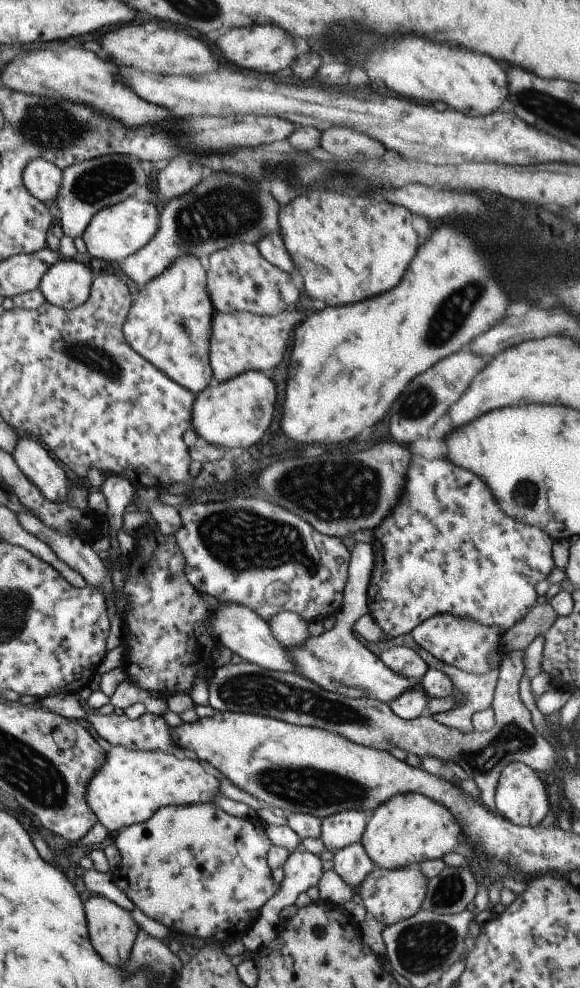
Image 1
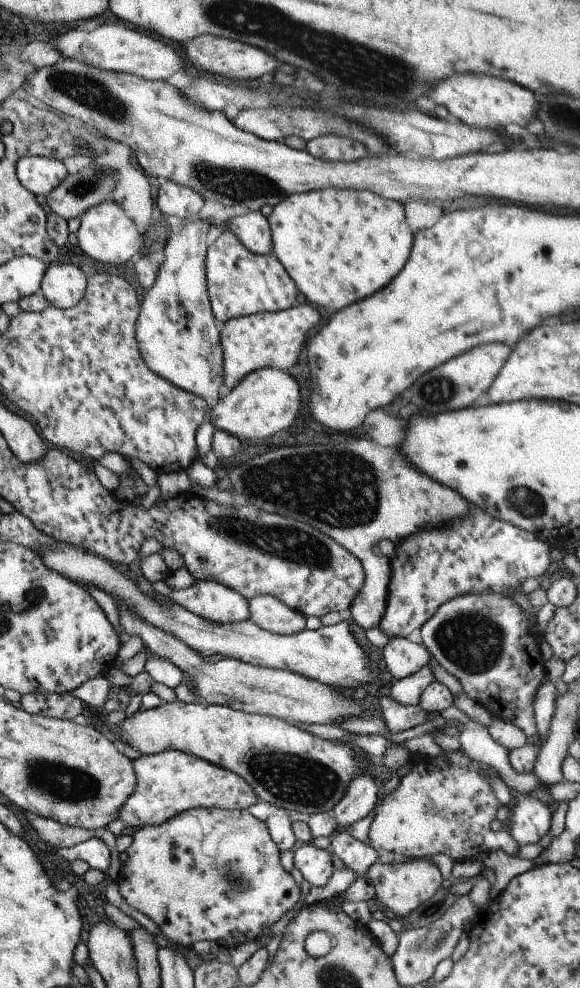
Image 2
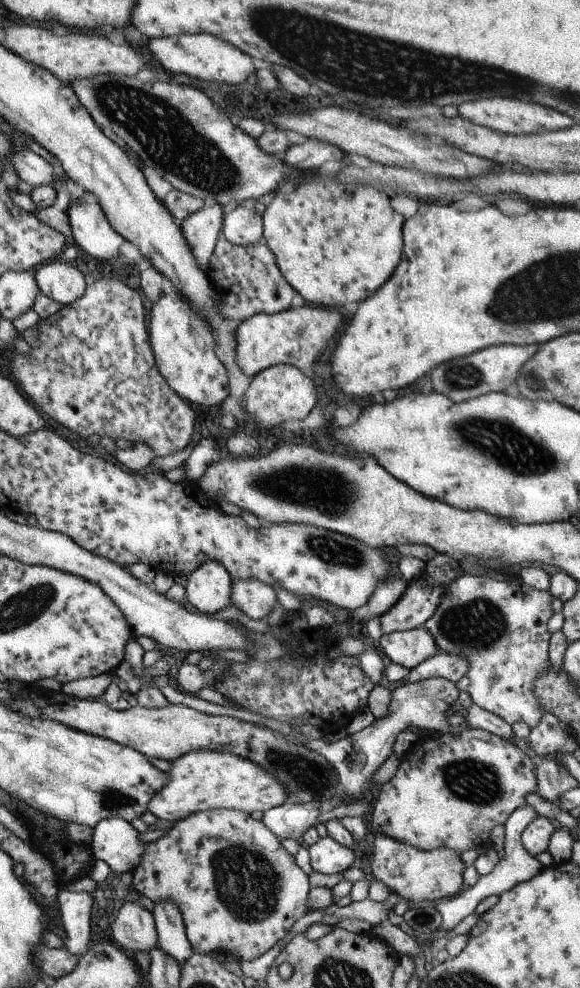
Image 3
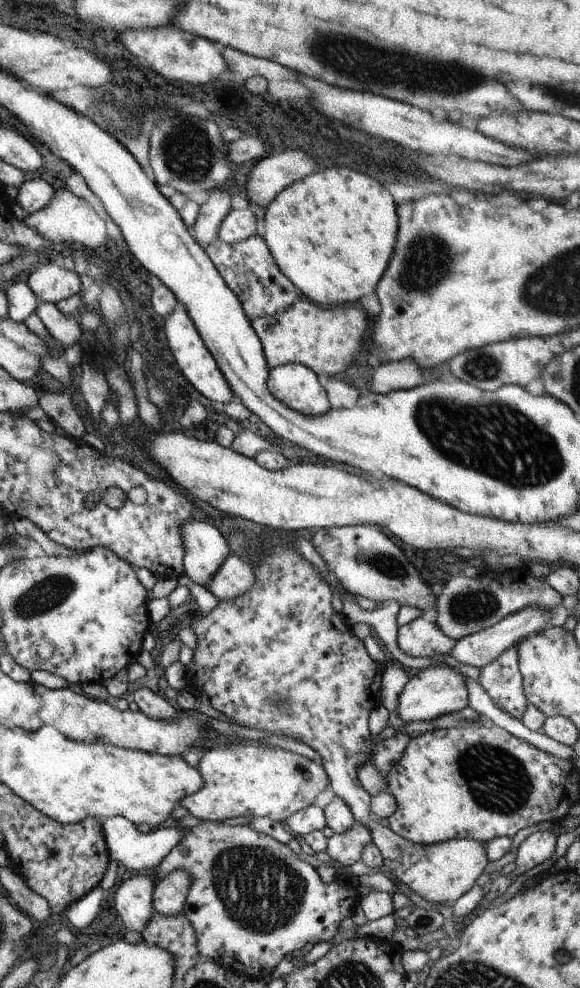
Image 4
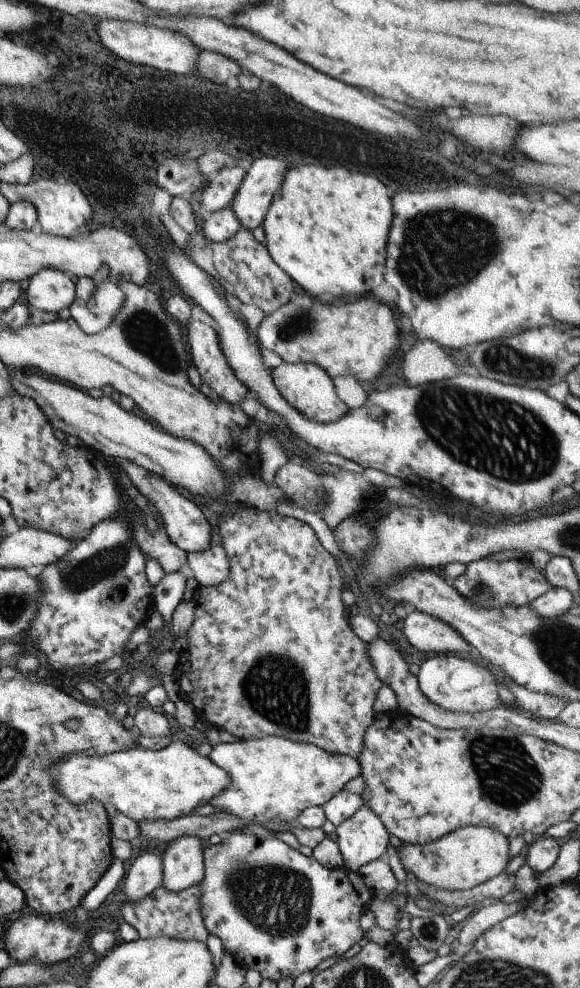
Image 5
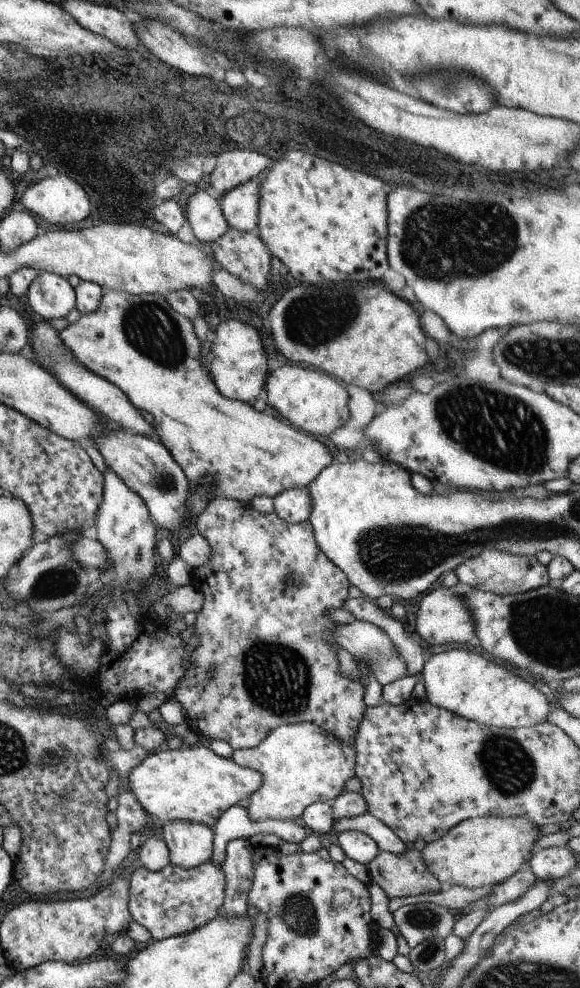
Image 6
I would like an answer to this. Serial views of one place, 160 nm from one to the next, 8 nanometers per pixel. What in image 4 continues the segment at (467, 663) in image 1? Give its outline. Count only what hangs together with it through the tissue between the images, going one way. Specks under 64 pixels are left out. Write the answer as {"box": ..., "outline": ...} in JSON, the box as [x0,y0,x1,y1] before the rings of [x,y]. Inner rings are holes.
{"box":[433,569,562,720],"outline":[[[510,569],[504,572],[484,572],[476,578],[467,578],[458,573],[450,576],[435,596],[433,610],[437,613],[435,626],[451,640],[460,640],[467,635],[491,628],[525,606],[553,608],[561,605],[562,597],[549,587],[545,578],[531,576],[527,569]],[[514,645],[503,650],[493,662],[481,667],[477,681],[496,708],[516,720],[522,718],[528,701],[523,695]]]}

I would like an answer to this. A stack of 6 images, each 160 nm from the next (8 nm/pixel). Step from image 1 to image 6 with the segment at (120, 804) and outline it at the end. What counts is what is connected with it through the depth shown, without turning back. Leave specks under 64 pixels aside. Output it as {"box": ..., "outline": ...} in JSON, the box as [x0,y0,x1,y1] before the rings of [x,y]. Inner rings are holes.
{"box":[230,722,355,822],"outline":[[[299,722],[277,726],[253,748],[234,749],[230,759],[260,772],[264,778],[259,790],[247,799],[251,822],[265,818],[298,821],[307,805],[317,801],[329,803],[344,790],[345,780],[354,775],[355,751],[354,742],[339,742],[315,724]]]}

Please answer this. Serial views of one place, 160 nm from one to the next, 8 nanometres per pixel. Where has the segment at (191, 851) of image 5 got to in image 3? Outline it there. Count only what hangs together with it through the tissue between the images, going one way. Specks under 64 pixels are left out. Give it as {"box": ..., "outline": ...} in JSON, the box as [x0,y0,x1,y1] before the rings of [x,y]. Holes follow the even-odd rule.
{"box":[148,900,192,968],"outline":[[[165,900],[148,905],[152,912],[159,950],[177,960],[181,968],[183,962],[190,958],[192,951],[186,940],[179,908]]]}

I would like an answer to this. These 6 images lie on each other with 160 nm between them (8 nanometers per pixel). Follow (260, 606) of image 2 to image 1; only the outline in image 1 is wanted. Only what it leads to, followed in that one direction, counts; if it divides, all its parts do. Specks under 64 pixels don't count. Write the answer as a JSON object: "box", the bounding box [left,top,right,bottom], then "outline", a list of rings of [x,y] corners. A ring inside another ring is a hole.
{"box":[266,610,308,647],"outline":[[[282,610],[268,618],[266,622],[272,637],[281,645],[290,647],[302,643],[308,635],[308,622],[295,612]]]}

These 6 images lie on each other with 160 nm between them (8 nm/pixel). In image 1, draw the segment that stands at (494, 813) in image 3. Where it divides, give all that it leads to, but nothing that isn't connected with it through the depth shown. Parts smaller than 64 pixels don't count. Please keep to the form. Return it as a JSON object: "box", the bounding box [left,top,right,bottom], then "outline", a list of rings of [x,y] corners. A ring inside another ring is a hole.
{"box":[360,793,466,870],"outline":[[[419,793],[396,794],[377,805],[360,838],[373,866],[389,870],[407,868],[410,862],[441,859],[463,842],[466,838],[452,812],[444,804]]]}

